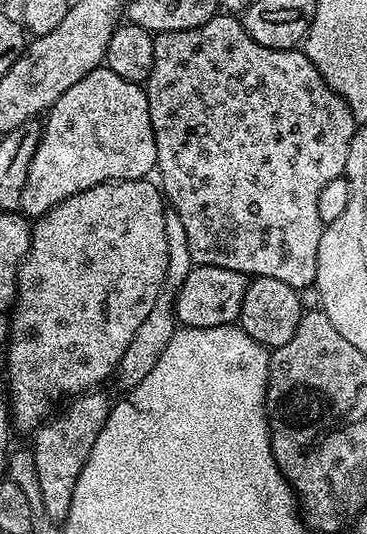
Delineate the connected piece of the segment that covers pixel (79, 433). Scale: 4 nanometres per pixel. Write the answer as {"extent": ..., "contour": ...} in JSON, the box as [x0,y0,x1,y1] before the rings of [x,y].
{"extent":[33,391,112,517],"contour":[[[88,391],[74,398],[68,409],[61,410],[55,418],[44,420],[33,434],[33,464],[40,484],[41,508],[51,517],[62,517],[67,511],[67,502],[71,501],[73,487],[77,487],[77,479],[89,459],[89,451],[93,443],[97,443],[97,435],[101,435],[101,427],[105,427],[111,413],[112,402],[99,392],[103,391]]]}

